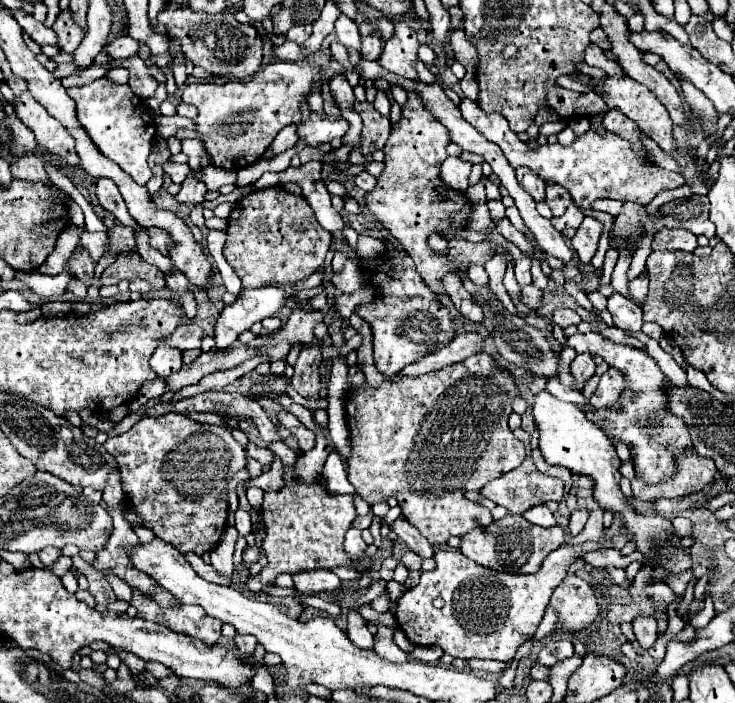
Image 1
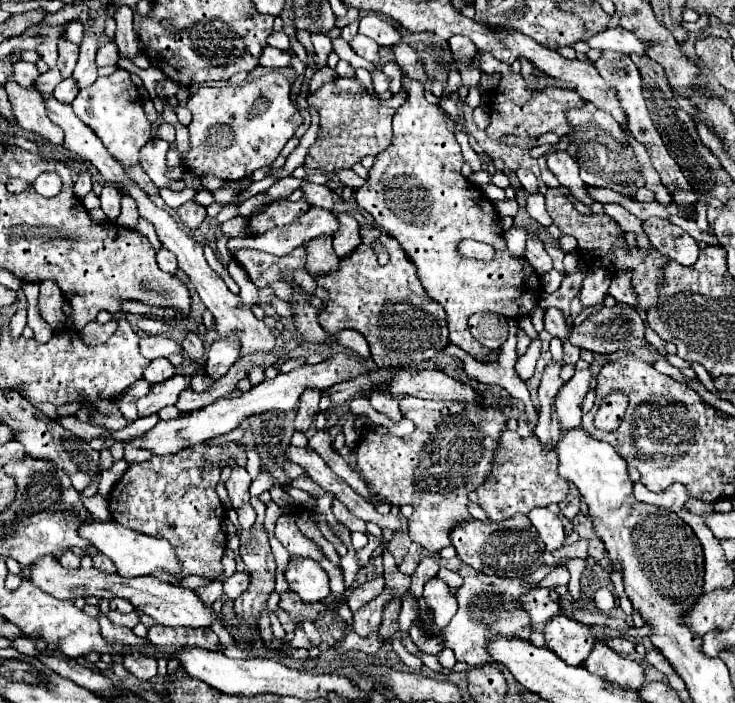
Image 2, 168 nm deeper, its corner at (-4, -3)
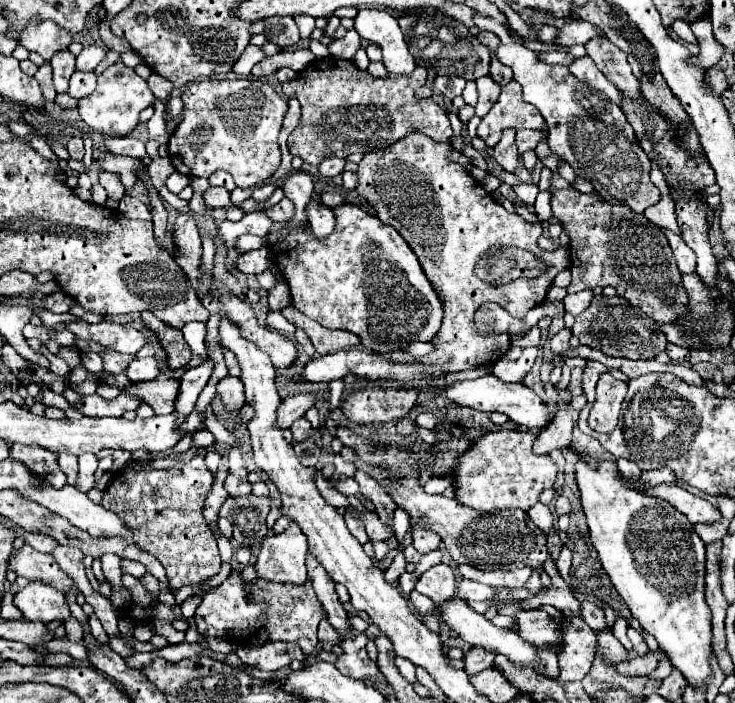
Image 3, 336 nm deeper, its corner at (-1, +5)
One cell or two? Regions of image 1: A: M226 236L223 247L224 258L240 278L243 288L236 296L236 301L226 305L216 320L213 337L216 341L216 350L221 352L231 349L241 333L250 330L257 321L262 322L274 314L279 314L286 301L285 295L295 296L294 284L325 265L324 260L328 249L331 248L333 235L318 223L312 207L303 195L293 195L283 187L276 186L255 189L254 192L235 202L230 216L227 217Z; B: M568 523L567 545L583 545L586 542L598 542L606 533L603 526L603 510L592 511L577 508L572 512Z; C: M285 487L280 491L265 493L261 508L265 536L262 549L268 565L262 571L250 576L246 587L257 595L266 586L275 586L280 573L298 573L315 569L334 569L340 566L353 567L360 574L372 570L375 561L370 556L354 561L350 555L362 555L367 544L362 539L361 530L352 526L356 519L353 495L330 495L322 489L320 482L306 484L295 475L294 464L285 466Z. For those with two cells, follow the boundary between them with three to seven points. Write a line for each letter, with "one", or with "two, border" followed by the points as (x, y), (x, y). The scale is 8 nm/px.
A: two, border (243, 288), (279, 286), (286, 294)
B: two, border (589, 511), (584, 528), (578, 534), (568, 536)
C: two, border (352, 527), (344, 534), (343, 538), (343, 549), (348, 554)

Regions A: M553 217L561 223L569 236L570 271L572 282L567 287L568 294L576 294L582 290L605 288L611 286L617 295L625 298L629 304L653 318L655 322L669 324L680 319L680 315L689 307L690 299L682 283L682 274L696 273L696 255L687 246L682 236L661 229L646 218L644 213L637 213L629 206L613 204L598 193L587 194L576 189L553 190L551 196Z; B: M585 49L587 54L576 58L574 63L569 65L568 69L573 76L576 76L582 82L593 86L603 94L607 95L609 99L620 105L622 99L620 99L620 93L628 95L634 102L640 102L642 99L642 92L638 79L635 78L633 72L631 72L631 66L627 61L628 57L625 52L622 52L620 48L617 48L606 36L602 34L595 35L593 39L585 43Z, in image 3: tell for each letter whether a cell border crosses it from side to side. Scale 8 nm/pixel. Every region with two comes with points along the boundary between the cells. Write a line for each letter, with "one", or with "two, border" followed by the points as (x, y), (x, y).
A: two, border (662, 229), (676, 265), (682, 273)
B: two, border (585, 55), (602, 73), (620, 92)

